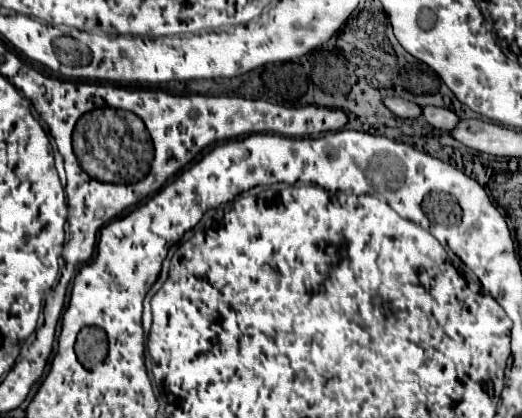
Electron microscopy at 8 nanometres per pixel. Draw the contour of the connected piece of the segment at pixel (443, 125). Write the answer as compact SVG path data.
M421 107L421 111L423 111L421 117L423 117L431 127L443 129L443 131L447 131L449 127L453 127L453 123L457 123L457 119L459 119L453 111L441 109L441 107Z

